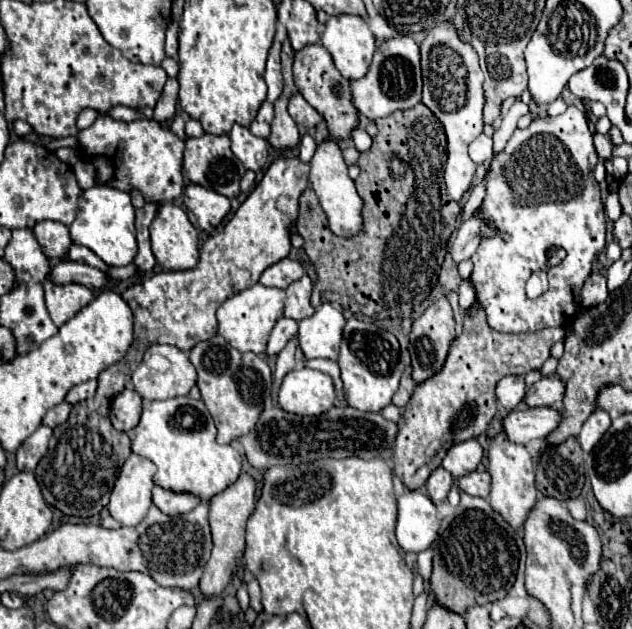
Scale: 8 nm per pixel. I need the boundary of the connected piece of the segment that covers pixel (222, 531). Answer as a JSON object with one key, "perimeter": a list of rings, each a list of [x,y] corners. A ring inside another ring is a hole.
{"perimeter":[[[242,473],[234,485],[230,485],[226,491],[218,493],[210,501],[210,527],[212,527],[212,539],[214,539],[214,549],[212,555],[204,567],[204,575],[200,579],[200,593],[208,597],[218,597],[222,595],[224,587],[230,583],[232,573],[236,569],[236,559],[242,555],[244,549],[244,529],[246,521],[252,515],[252,509],[256,505],[256,483],[250,475]]]}

